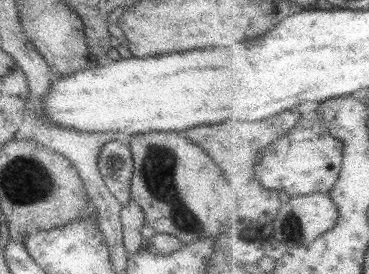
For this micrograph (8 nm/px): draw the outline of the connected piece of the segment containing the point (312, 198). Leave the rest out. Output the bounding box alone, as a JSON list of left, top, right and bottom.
[269,192,340,250]

